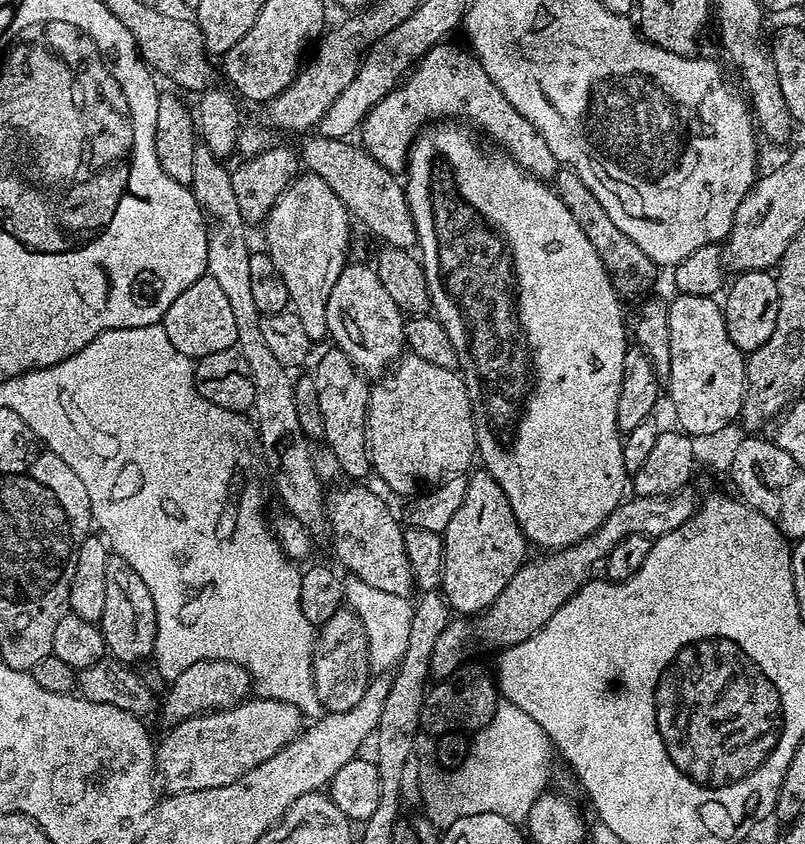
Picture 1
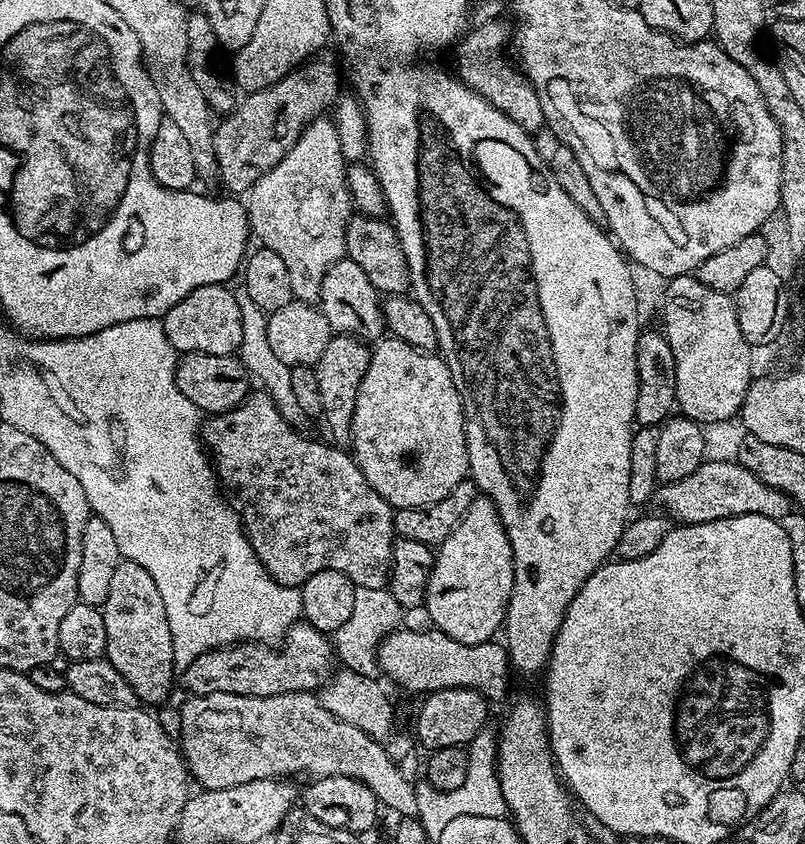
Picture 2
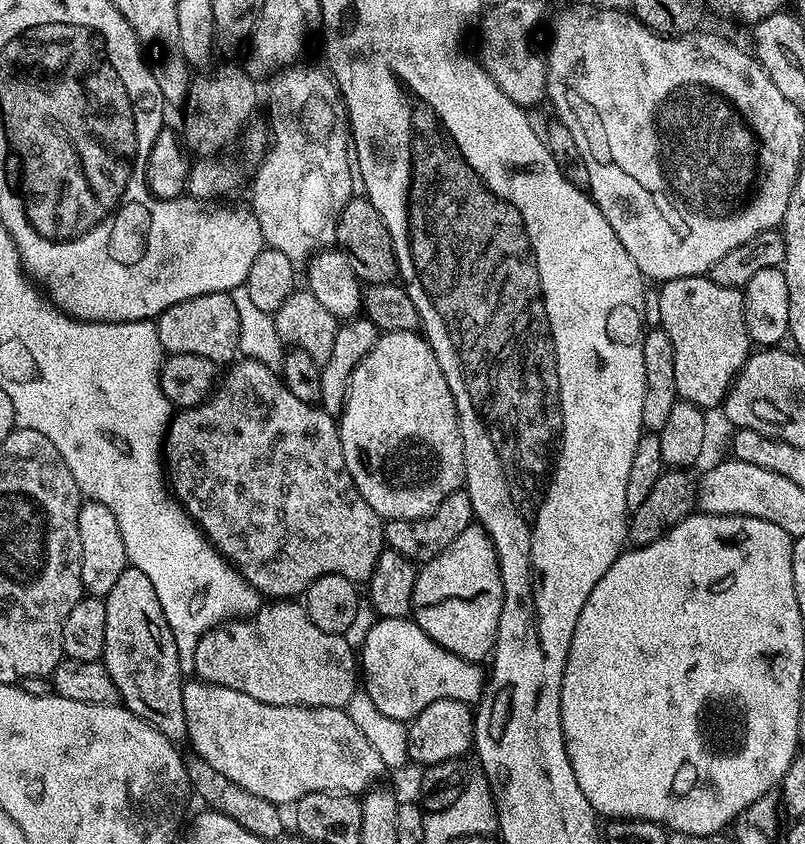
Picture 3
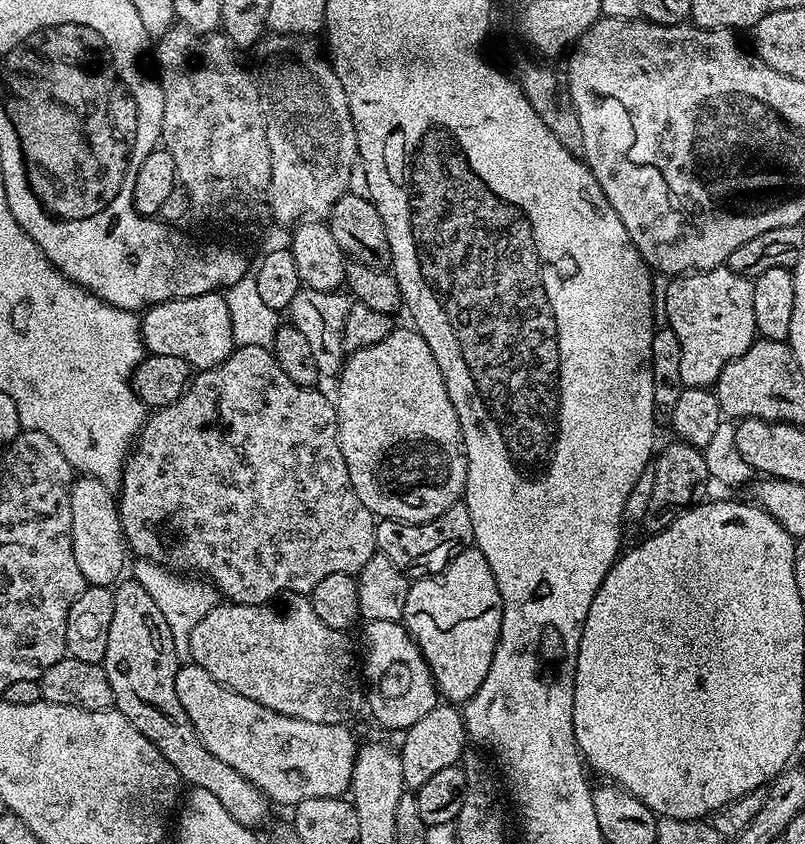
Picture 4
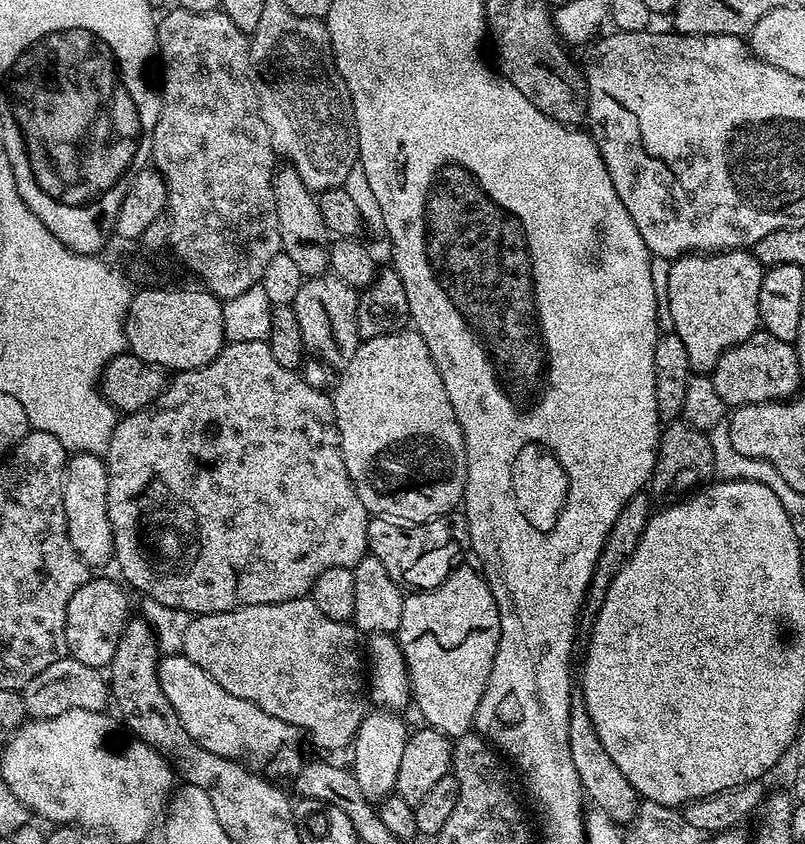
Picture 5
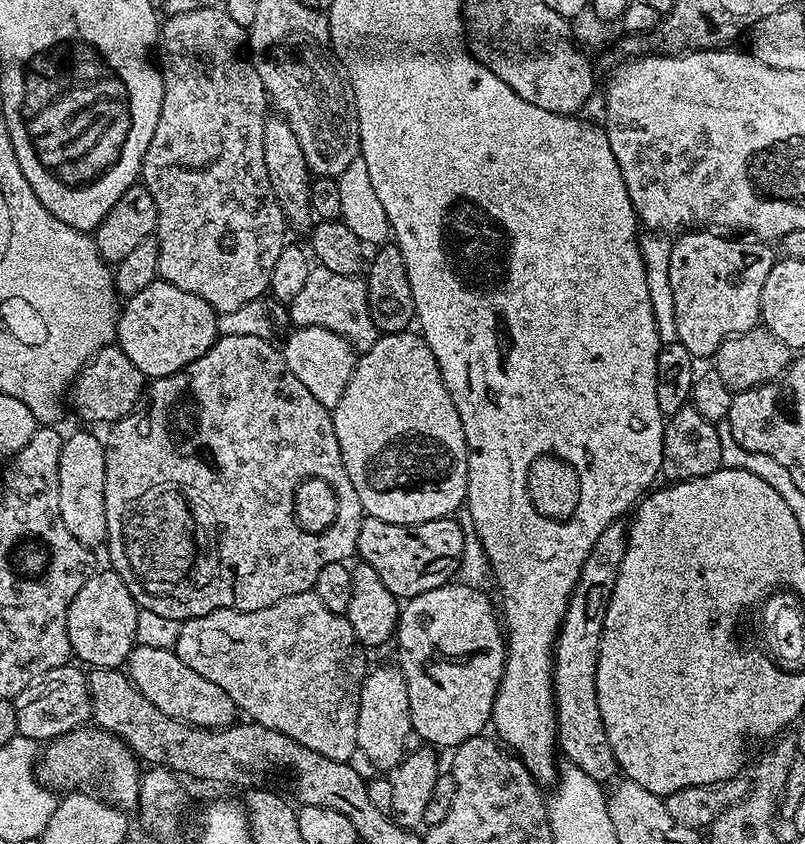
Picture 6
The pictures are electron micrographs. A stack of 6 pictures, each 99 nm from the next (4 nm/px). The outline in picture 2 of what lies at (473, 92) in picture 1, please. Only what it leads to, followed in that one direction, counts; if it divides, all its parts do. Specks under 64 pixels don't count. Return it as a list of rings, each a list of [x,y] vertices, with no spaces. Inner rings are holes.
[[[499,18],[476,28],[472,26],[461,35],[454,48],[456,51],[454,72],[465,86],[474,90],[486,102],[490,102],[490,106],[506,114],[506,118],[516,122],[522,130],[536,134],[539,128],[545,127],[542,102],[538,102],[538,94],[523,75],[515,67],[508,68],[504,47],[507,49],[510,44],[510,28],[503,22],[504,20]]]

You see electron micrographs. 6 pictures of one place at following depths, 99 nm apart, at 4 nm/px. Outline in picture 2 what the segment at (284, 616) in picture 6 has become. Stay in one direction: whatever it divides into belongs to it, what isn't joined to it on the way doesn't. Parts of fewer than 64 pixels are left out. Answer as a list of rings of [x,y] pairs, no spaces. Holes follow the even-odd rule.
[[[297,622],[288,629],[282,647],[272,647],[264,642],[245,642],[230,644],[227,648],[215,648],[206,654],[198,654],[198,658],[188,661],[187,668],[183,669],[184,684],[193,696],[206,694],[242,694],[243,696],[281,696],[287,692],[311,692],[324,688],[333,677],[334,649],[329,637],[319,632],[305,622]]]

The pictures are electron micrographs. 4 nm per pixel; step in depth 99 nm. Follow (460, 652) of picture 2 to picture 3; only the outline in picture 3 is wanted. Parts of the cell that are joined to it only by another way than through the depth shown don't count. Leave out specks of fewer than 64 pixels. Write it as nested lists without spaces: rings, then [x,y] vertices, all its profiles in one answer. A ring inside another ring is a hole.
[[[408,616],[402,618],[376,618],[369,632],[365,634],[364,644],[358,649],[358,668],[362,673],[362,688],[370,696],[378,710],[390,719],[410,722],[430,702],[439,700],[457,700],[469,706],[479,704],[480,697],[484,695],[486,672],[475,660],[467,660],[434,642],[426,634],[426,630],[418,627],[415,620]]]

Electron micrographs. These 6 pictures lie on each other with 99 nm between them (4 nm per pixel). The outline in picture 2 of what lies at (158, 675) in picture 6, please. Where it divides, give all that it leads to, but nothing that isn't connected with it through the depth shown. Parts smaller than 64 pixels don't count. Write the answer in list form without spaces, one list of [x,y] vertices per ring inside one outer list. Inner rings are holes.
[[[287,692],[281,696],[243,696],[242,694],[206,694],[205,696],[187,697],[185,704],[179,705],[182,720],[182,730],[178,735],[178,747],[183,755],[184,762],[188,766],[188,770],[193,781],[200,783],[201,789],[220,789],[228,787],[236,787],[240,783],[255,782],[259,779],[277,779],[277,778],[296,778],[299,772],[305,772],[308,778],[318,776],[345,776],[346,778],[354,778],[361,780],[366,786],[370,786],[370,790],[374,790],[377,801],[381,805],[384,804],[388,808],[393,808],[400,818],[415,818],[418,814],[418,798],[416,797],[416,784],[408,781],[406,777],[400,773],[400,768],[395,759],[389,755],[387,747],[381,741],[378,741],[356,726],[348,725],[346,722],[339,720],[330,710],[326,710],[320,705],[319,699],[311,692]]]

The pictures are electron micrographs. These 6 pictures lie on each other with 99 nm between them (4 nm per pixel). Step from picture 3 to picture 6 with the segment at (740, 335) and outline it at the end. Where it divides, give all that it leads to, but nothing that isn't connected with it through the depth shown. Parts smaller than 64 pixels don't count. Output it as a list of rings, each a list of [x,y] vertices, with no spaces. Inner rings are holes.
[[[688,230],[672,240],[670,250],[670,294],[674,294],[674,322],[676,340],[693,358],[700,356],[715,357],[718,346],[726,338],[739,332],[745,332],[761,323],[760,299],[762,285],[770,274],[774,255],[767,243],[759,238],[731,240],[731,235],[721,234],[716,230]]]

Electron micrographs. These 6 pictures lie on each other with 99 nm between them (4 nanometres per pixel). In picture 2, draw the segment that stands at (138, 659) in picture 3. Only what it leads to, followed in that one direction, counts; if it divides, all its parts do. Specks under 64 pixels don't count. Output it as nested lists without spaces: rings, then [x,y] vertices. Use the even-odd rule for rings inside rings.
[[[121,559],[118,570],[114,570],[110,594],[106,594],[102,611],[106,622],[104,656],[112,663],[114,670],[122,674],[141,705],[164,704],[172,688],[174,646],[170,638],[170,622],[166,622],[166,606],[162,606],[162,594],[158,594],[154,578],[150,578],[138,562]]]

